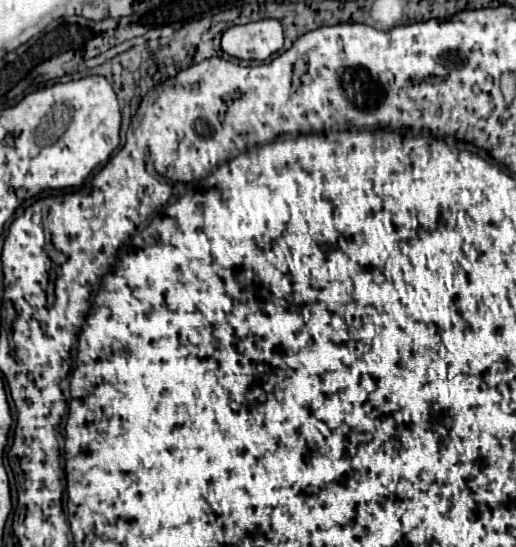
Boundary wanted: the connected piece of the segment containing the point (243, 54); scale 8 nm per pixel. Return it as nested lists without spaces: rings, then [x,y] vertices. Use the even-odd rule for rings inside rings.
[[[273,18],[231,26],[223,32],[221,48],[239,60],[267,60],[283,48],[283,28]]]

